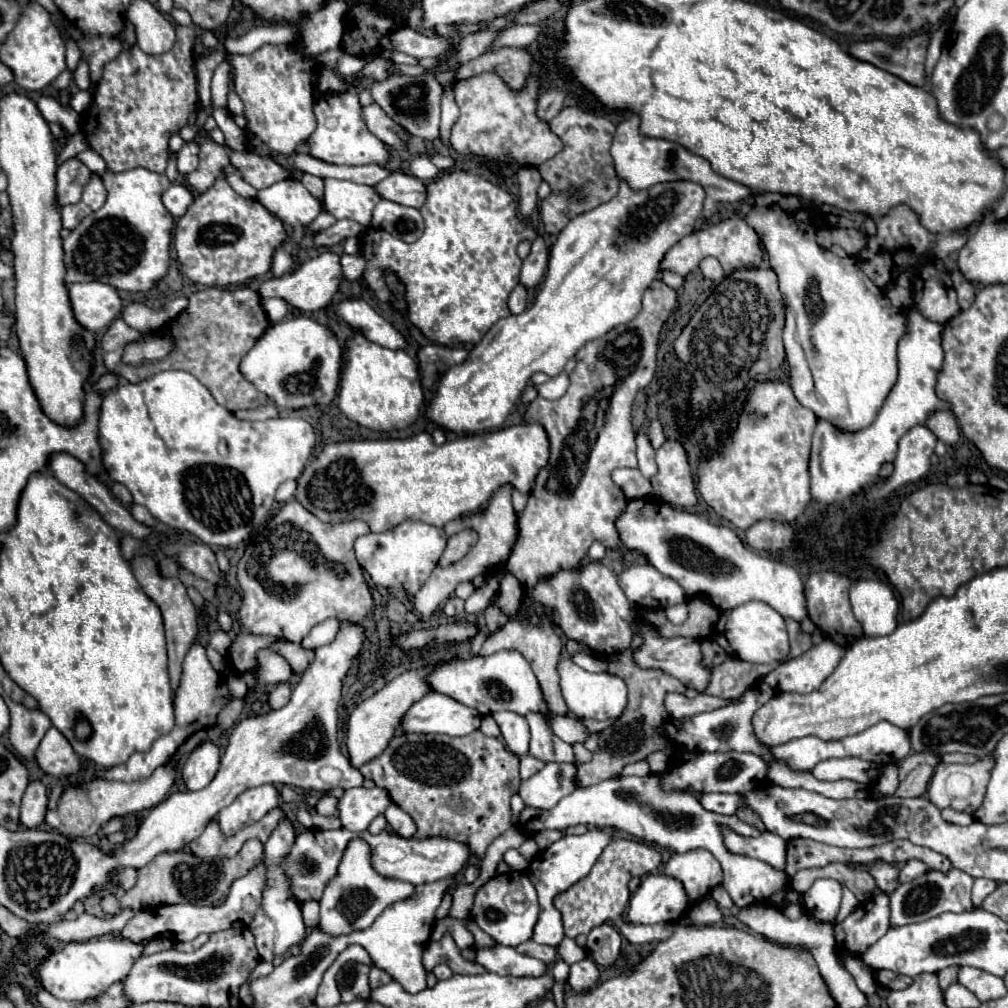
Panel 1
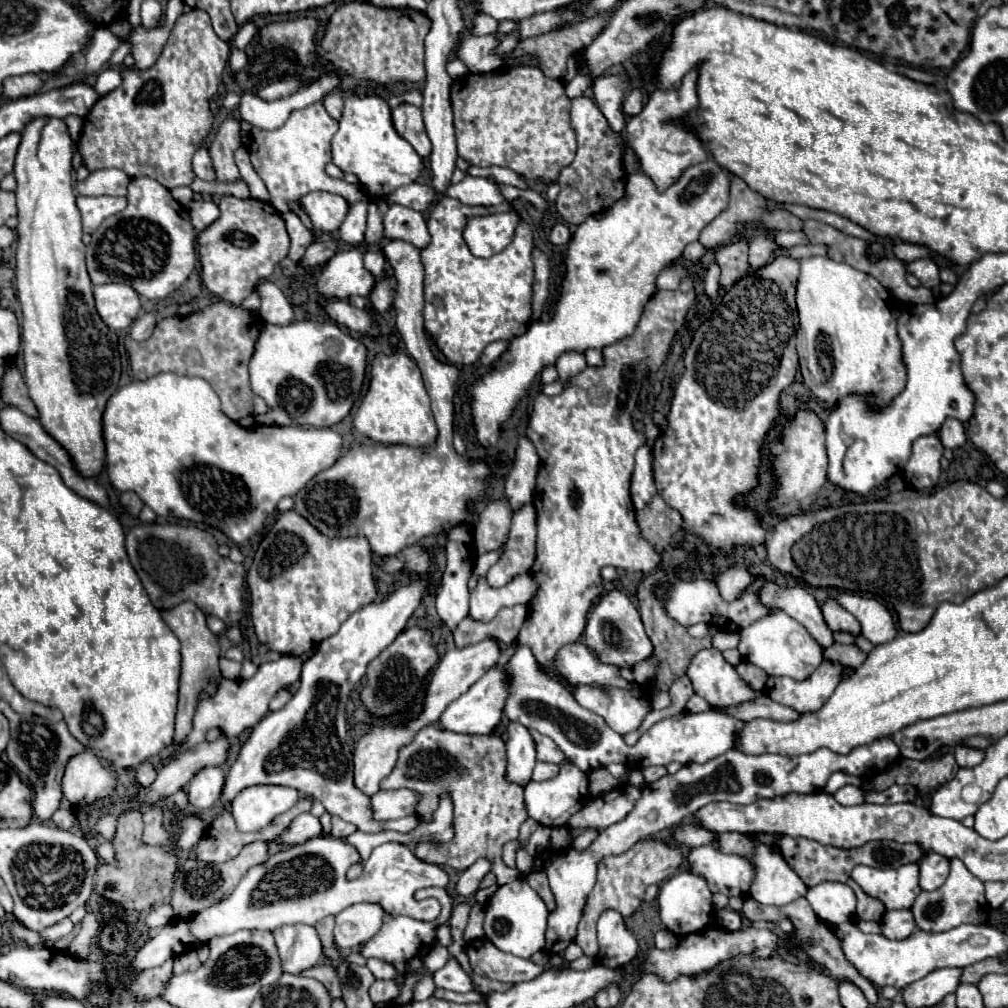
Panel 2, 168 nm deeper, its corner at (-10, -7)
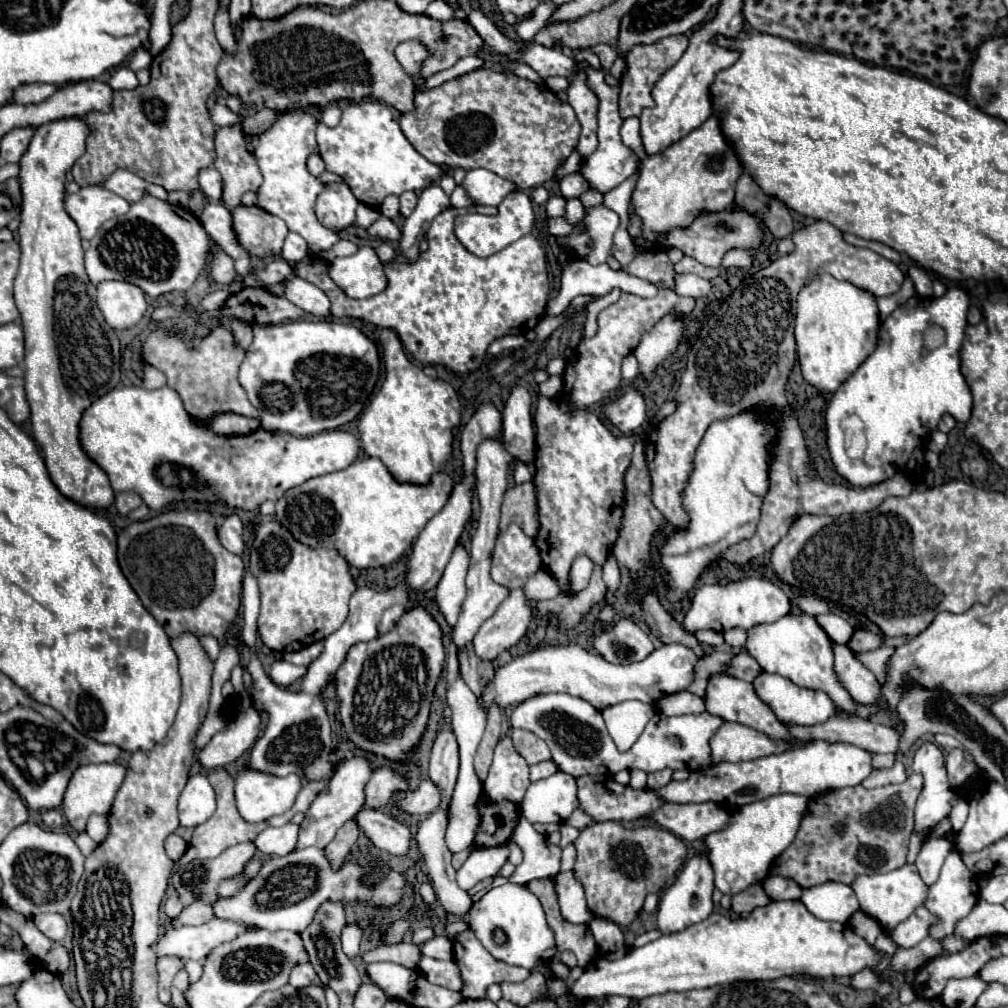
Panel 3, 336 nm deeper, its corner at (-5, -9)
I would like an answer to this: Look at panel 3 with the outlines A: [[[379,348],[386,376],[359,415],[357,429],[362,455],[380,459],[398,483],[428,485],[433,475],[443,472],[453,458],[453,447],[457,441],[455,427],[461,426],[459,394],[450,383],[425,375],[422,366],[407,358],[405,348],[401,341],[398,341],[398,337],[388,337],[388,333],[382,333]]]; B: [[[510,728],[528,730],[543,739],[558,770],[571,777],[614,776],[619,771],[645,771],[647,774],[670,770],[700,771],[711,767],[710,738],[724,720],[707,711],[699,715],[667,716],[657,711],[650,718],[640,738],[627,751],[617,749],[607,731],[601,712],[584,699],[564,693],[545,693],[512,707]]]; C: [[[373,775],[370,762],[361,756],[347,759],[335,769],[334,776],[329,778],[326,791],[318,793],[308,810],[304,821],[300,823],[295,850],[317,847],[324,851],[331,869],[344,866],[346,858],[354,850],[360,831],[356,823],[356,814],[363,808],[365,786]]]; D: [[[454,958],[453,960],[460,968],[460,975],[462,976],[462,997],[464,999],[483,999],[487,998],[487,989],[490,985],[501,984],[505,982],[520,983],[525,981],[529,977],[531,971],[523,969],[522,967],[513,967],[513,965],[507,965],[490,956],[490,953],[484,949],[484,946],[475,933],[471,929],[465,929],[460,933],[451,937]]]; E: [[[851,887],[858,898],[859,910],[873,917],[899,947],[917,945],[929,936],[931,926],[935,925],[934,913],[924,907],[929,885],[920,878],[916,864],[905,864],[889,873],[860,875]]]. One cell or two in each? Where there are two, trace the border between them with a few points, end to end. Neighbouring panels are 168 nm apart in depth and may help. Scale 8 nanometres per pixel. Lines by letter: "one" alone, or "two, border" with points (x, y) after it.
A: one
B: one
C: two, border (354, 819), (350, 818), (335, 833), (323, 850)
D: one
E: two, border (923, 906), (919, 906), (900, 922), (889, 933), (889, 936)

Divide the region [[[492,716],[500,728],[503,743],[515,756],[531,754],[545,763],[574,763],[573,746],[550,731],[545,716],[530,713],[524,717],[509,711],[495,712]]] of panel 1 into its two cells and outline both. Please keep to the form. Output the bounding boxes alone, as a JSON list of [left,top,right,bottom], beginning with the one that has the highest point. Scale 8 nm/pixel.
[[492,711,530,756],[526,713,574,763]]

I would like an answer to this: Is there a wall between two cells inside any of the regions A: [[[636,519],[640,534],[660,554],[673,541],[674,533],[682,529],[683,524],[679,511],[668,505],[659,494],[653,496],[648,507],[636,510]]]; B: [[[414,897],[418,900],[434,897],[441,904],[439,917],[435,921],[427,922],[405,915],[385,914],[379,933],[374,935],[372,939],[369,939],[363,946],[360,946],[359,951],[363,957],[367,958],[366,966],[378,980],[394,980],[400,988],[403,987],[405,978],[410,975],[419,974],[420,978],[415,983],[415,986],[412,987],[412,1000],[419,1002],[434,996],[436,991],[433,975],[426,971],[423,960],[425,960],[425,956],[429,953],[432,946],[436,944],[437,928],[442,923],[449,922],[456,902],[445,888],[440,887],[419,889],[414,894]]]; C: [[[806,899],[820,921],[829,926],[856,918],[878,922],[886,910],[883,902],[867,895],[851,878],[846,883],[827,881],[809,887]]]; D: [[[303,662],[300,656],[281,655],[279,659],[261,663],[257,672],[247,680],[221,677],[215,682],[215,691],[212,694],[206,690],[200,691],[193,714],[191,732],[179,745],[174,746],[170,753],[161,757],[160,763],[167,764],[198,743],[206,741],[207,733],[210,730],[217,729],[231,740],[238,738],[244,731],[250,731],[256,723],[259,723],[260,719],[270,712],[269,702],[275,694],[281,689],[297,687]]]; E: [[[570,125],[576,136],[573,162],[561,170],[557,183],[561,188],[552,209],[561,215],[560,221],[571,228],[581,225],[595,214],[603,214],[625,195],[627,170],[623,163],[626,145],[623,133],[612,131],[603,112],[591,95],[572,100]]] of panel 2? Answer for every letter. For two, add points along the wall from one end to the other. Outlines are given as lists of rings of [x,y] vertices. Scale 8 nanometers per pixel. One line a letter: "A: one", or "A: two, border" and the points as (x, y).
A: one
B: two, border (367, 959), (374, 957), (388, 963), (395, 971), (394, 979)
C: two, border (846, 883), (855, 895), (856, 917)
D: one
E: one

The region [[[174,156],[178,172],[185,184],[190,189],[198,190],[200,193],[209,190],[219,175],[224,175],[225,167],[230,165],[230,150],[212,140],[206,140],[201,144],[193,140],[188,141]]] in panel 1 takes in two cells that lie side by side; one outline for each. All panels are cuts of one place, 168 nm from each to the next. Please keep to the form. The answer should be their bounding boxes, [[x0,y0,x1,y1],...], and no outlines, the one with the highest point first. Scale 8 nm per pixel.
[[174,140,200,179],[184,140,230,192]]

